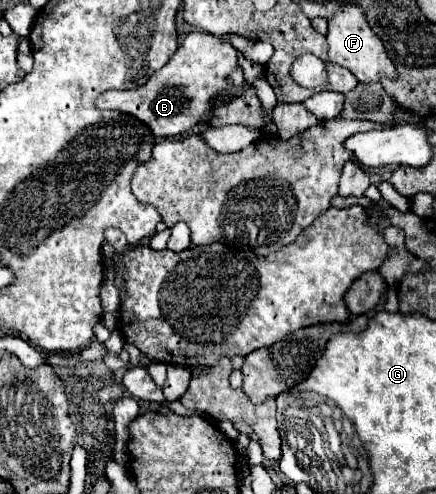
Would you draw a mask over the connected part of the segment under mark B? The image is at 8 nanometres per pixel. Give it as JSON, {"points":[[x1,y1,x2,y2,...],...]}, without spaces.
{"points":[[203,30,189,32,179,50,171,56,171,60,161,70,157,70,143,86,133,90,107,90,97,98,97,108,129,112,141,122,147,122,157,138,171,138,191,132,207,118,217,98,233,98,245,86,243,68,237,62,239,52,231,44,233,36,235,34,215,36]]}

